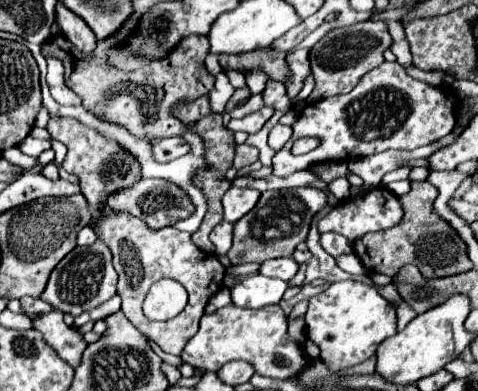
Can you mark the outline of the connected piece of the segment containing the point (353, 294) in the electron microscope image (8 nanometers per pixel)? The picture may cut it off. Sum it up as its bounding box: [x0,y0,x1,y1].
[305,280,397,372]

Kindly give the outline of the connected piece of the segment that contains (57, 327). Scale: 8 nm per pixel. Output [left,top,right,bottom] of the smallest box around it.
[33,310,87,368]

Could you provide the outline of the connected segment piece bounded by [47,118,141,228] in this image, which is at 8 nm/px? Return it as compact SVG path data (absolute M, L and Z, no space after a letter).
M49 118L47 132L53 140L59 140L67 146L67 158L63 162L63 170L69 174L75 174L79 178L81 194L89 202L91 208L91 228L103 218L103 206L107 198L123 188L131 188L131 184L137 184L141 180L141 166L135 160L133 154L129 154L125 148L121 148L115 140L107 140L97 130L81 124L75 118Z

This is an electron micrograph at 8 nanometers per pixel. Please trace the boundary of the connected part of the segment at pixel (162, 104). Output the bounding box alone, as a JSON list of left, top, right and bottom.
[65,36,213,138]

